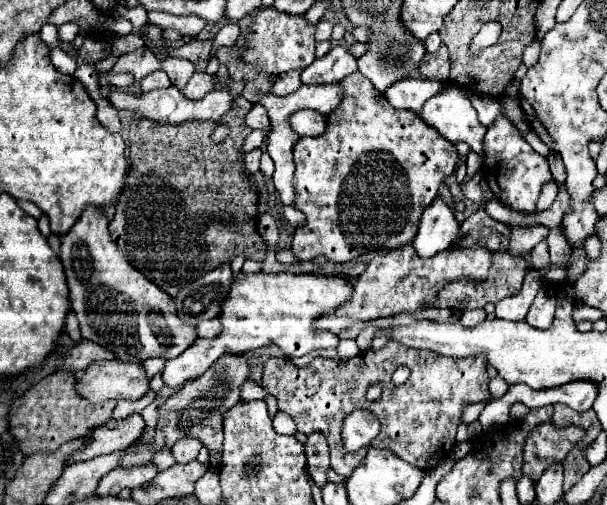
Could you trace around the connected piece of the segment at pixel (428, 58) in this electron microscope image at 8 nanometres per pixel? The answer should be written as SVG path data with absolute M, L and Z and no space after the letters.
M440 46L436 52L426 54L424 60L418 66L420 74L424 78L432 78L432 80L448 80L450 74L450 60L448 60L448 50L444 46Z

